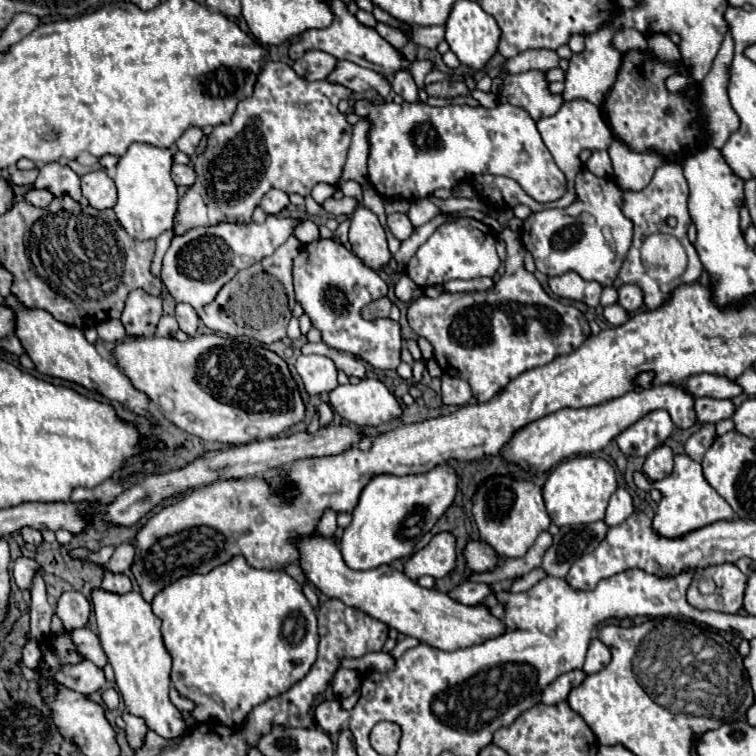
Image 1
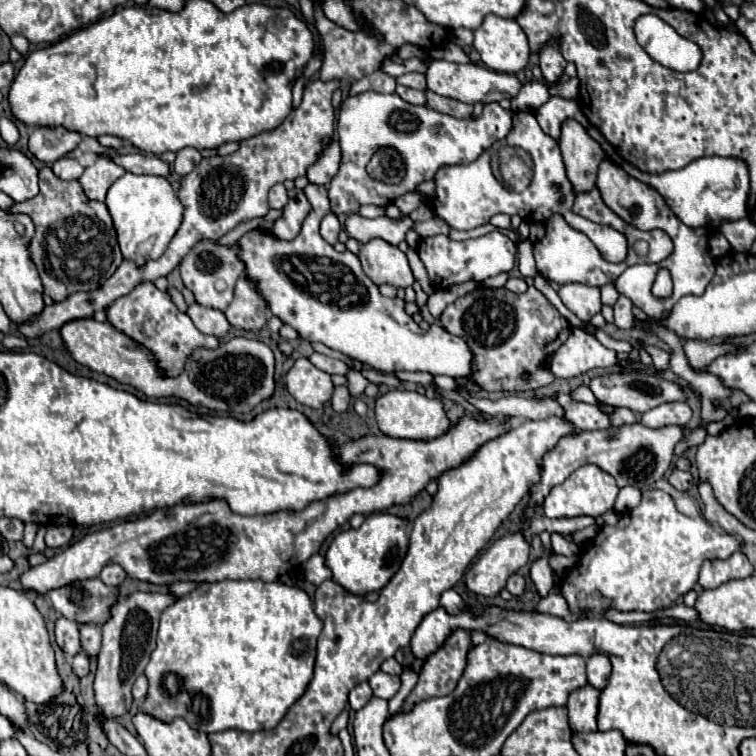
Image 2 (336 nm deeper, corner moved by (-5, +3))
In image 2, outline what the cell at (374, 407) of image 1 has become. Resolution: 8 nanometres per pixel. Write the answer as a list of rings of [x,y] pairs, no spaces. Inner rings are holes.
[[[392,389],[384,395],[378,395],[376,405],[374,405],[374,415],[376,415],[378,429],[384,435],[398,437],[398,439],[434,439],[450,429],[450,421],[444,413],[442,401],[428,399],[426,395],[420,395],[416,391]]]

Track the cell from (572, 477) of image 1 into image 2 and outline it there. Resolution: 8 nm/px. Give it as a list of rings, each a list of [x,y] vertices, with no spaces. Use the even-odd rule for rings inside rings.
[[[584,465],[584,467],[576,469],[564,483],[554,485],[550,489],[550,493],[546,495],[546,499],[542,503],[542,509],[544,509],[544,515],[550,519],[578,517],[578,515],[598,517],[598,515],[602,515],[614,507],[616,495],[618,495],[618,485],[616,485],[612,475],[598,469],[596,465]]]

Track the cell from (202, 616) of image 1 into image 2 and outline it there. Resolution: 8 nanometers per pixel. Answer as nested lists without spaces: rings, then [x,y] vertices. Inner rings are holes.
[[[224,579],[218,583],[200,583],[194,591],[190,591],[184,597],[178,597],[170,607],[164,609],[160,617],[160,629],[158,629],[158,645],[150,657],[150,663],[146,667],[146,677],[150,681],[150,689],[146,695],[146,701],[142,703],[142,711],[150,713],[162,721],[170,721],[174,717],[184,717],[192,729],[204,731],[204,733],[214,733],[214,731],[224,731],[224,729],[238,729],[238,731],[260,731],[260,729],[274,729],[280,719],[286,715],[288,707],[306,691],[310,679],[312,679],[312,669],[314,669],[314,659],[316,659],[316,639],[322,631],[322,619],[314,613],[314,605],[310,597],[294,585],[286,583],[266,583],[262,579],[248,579],[248,581],[232,581]]]

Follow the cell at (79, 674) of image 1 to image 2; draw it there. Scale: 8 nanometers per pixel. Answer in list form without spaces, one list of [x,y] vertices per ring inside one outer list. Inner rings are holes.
[[[84,653],[74,655],[74,657],[72,657],[72,669],[74,669],[74,673],[76,673],[78,677],[86,677],[86,675],[90,673],[90,659],[88,659]]]

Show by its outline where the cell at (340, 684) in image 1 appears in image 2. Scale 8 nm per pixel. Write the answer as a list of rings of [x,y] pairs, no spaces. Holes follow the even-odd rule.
[[[364,681],[364,683],[358,683],[358,685],[350,691],[350,707],[352,707],[354,711],[362,709],[370,699],[372,699],[372,689],[370,689],[370,685],[368,685],[366,681]]]

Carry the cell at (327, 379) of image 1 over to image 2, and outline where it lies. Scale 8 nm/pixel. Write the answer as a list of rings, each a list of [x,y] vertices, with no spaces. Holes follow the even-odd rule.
[[[296,359],[294,367],[286,375],[288,393],[302,405],[320,409],[332,399],[334,385],[326,371],[320,371],[312,365],[310,359]]]

